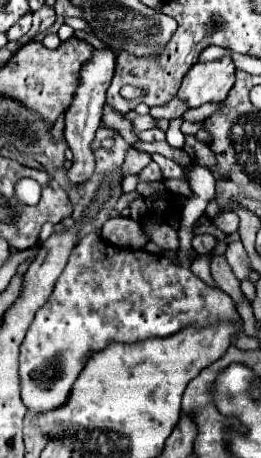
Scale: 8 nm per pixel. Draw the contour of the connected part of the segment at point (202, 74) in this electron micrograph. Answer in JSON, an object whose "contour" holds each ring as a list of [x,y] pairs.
{"contour":[[[229,56],[213,62],[197,62],[185,74],[177,94],[187,100],[189,108],[197,108],[205,102],[221,102],[235,82],[235,70],[237,68]]]}

